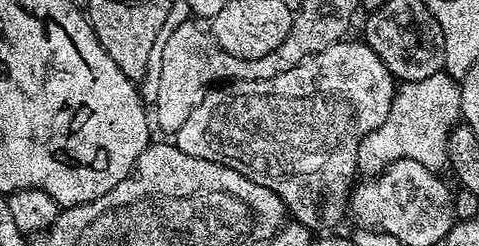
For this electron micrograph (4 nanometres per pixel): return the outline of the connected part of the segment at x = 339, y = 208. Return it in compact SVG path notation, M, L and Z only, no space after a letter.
M342 39L335 42L331 47L319 51L303 63L291 67L291 71L283 71L283 75L275 75L271 79L259 79L258 81L234 81L222 84L220 87L210 88L205 96L202 97L200 103L191 111L191 115L187 115L187 123L183 123L183 127L179 127L179 131L175 135L177 148L190 157L207 159L208 161L214 161L220 165L231 167L235 171L239 171L239 175L247 175L247 179L267 187L285 204L288 216L292 220L294 217L299 224L305 225L301 227L304 227L306 230L336 230L333 228L344 217L347 217L351 190L355 185L353 173L356 174L358 172L357 152L359 151L359 143L363 143L363 139L367 135L371 135L371 131L383 127L383 123L389 118L395 92L395 79L391 75L391 71L387 71L387 67L383 67L383 61L379 59L379 55L375 55L375 51L371 51L371 47L365 44L364 40L349 40Z

